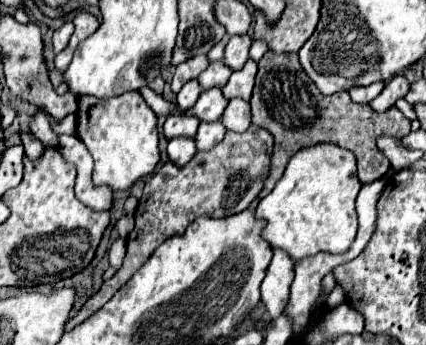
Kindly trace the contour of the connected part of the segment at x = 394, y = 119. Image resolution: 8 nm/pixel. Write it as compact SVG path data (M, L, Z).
M268 51L262 57L262 61L258 63L258 75L250 107L252 107L252 123L268 129L270 135L274 137L272 169L260 193L262 197L266 197L268 191L282 177L282 171L288 165L292 153L318 143L334 143L338 147L350 149L358 163L358 177L364 185L382 179L388 173L390 165L388 159L376 149L376 137L390 135L402 139L410 131L410 119L406 119L396 107L390 107L384 113L376 113L372 111L370 105L354 103L348 91L324 97L314 85L314 81L304 73L296 53Z

